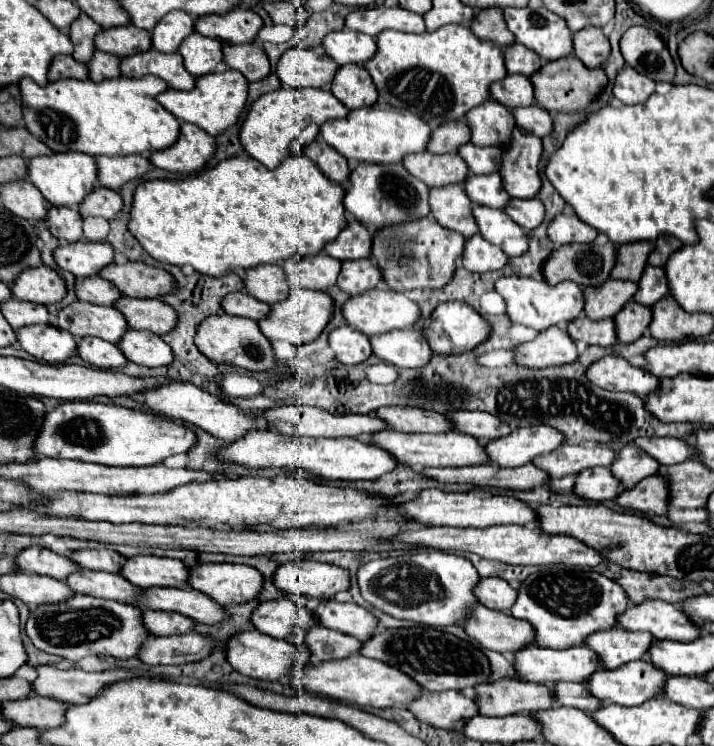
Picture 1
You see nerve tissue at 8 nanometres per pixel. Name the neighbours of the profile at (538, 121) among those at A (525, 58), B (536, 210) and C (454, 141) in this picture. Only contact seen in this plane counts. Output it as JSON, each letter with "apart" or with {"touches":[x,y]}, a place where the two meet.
{"A":"apart","B":"apart","C":"apart"}

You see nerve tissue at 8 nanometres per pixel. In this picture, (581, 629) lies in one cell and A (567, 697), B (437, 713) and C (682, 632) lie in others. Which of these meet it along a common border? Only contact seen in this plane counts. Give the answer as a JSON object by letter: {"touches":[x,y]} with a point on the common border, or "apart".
{"A":"apart","B":"apart","C":{"touches":[620,614]}}

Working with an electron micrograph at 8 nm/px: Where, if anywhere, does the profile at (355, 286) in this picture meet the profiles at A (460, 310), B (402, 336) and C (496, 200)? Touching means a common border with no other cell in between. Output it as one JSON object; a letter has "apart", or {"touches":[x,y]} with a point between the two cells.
{"A":"apart","B":"apart","C":"apart"}

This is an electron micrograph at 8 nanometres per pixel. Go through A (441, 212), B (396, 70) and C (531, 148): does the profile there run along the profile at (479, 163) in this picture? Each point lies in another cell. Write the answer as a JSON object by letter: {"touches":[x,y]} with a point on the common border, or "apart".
{"A":"apart","B":"apart","C":{"touches":[499,160]}}

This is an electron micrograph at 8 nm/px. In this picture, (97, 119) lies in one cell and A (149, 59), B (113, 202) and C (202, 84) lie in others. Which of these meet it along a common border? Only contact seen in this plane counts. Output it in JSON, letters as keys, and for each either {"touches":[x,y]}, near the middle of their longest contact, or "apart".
{"A":{"touches":[145,75]},"B":"apart","C":{"touches":[164,107]}}

